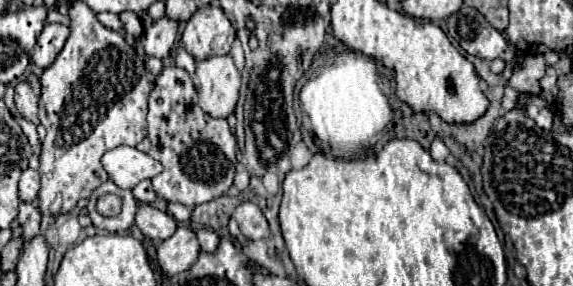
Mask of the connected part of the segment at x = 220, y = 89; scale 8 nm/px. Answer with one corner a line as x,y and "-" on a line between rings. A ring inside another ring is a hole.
229,55
199,61
193,83
199,95
199,105
207,115
227,119
235,111
241,73

